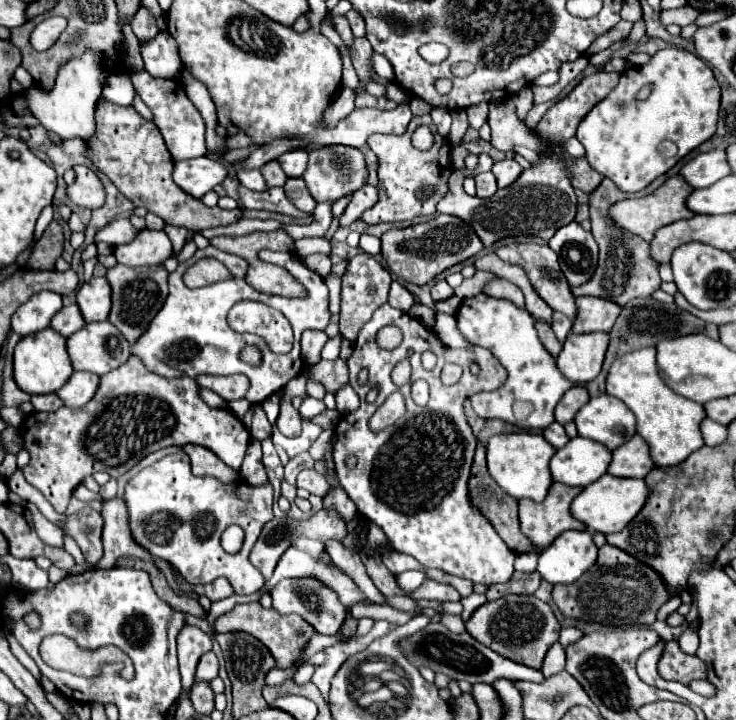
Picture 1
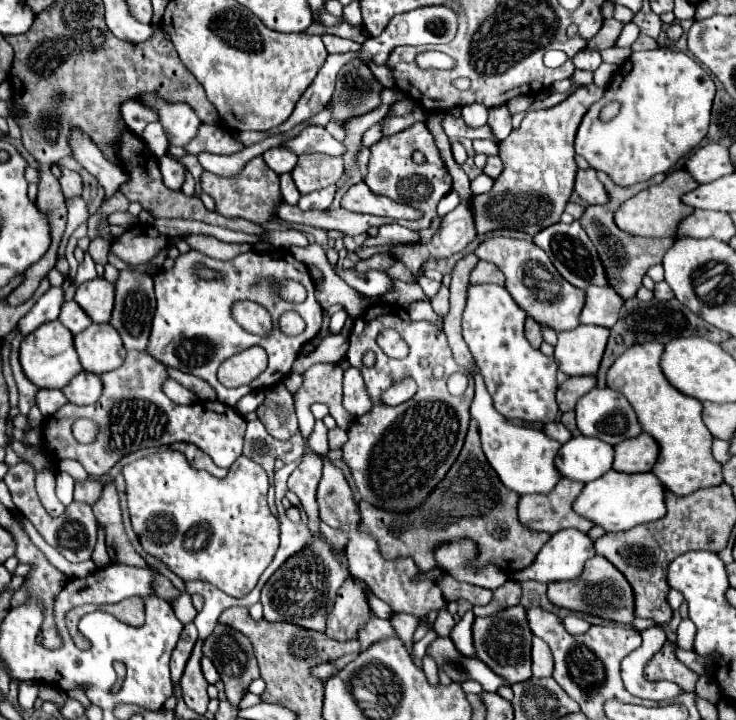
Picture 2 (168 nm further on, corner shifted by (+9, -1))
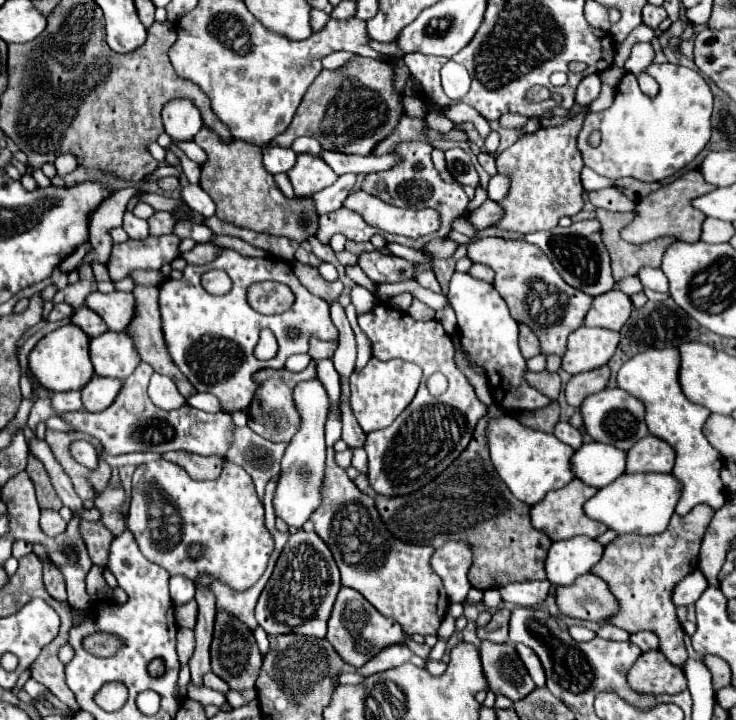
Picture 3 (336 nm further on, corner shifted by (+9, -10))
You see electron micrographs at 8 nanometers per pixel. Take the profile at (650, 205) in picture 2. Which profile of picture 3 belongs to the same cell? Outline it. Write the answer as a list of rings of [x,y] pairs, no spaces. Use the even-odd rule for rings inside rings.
[[[698,169],[686,171],[676,181],[666,183],[658,191],[640,199],[640,203],[636,207],[636,219],[628,227],[622,229],[622,239],[630,241],[630,243],[646,243],[646,241],[652,241],[658,237],[672,235],[672,237],[688,241],[688,243],[698,241],[702,235],[702,223],[704,223],[706,215],[702,215],[702,211],[692,207],[692,199],[696,199],[696,197],[700,197],[712,189],[714,187],[710,187],[710,183],[706,183],[702,179],[702,173]]]

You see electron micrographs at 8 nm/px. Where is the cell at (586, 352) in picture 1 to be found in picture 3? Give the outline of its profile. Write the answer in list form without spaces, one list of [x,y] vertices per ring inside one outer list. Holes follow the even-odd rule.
[[[582,325],[568,337],[568,351],[562,357],[562,369],[570,375],[598,369],[610,361],[620,341],[620,333]]]

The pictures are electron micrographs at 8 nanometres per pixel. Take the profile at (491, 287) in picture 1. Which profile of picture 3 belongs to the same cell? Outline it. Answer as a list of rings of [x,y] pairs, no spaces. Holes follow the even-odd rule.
[[[474,263],[472,267],[470,267],[470,271],[468,271],[472,277],[476,277],[476,279],[482,279],[482,281],[488,281],[488,283],[492,283],[494,281],[494,271],[490,269],[490,267],[486,267],[486,265],[478,265],[478,263]]]

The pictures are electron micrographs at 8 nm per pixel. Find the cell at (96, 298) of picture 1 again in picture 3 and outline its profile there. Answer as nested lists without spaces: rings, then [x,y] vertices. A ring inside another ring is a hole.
[[[124,291],[114,293],[92,293],[86,299],[86,307],[96,311],[110,331],[124,331],[130,325],[130,319],[134,319],[134,295]]]

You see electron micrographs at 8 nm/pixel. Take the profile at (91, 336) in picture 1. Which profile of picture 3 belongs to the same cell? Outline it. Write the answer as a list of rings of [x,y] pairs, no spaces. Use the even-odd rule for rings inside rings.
[[[106,331],[90,341],[90,359],[96,375],[128,379],[142,361],[130,335]]]

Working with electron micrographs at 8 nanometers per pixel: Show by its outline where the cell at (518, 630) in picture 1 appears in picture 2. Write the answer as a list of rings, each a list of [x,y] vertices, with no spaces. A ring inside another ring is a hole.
[[[510,606],[506,610],[500,610],[494,616],[488,618],[476,618],[472,624],[472,636],[474,636],[474,650],[476,656],[486,662],[496,674],[506,678],[510,684],[524,682],[532,676],[530,670],[530,646],[534,634],[530,634],[530,626],[526,622],[526,608],[524,606]]]

